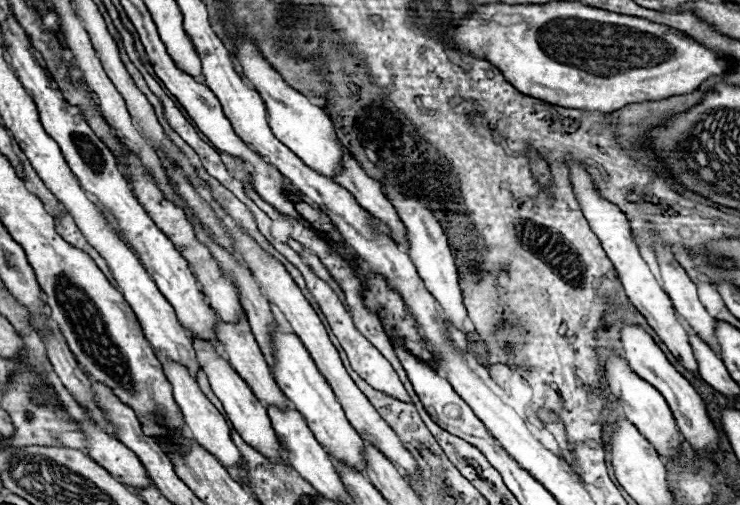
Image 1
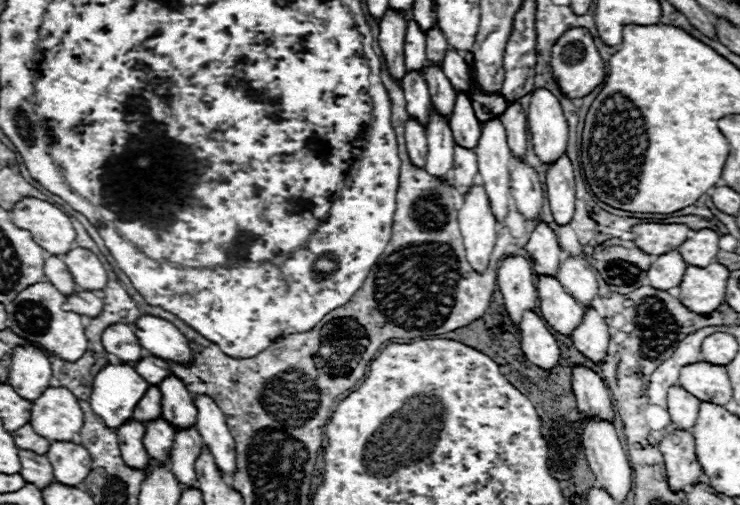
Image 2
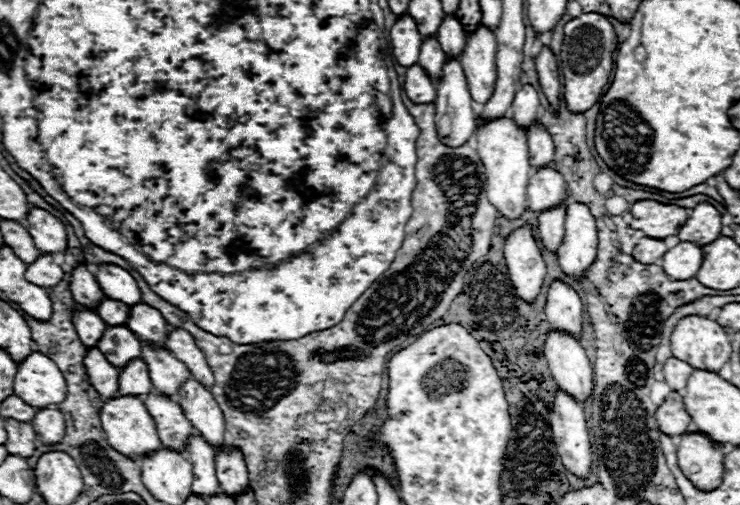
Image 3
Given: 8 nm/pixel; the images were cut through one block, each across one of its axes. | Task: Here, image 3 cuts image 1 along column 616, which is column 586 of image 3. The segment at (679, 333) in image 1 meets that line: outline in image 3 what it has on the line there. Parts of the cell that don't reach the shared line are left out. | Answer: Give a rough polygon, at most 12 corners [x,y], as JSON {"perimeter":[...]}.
{"perimeter":[[584,204],[566,210],[558,264],[582,278],[596,260],[596,220]]}

